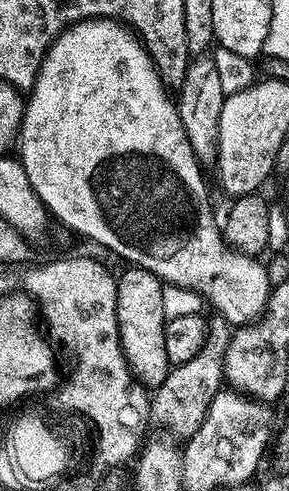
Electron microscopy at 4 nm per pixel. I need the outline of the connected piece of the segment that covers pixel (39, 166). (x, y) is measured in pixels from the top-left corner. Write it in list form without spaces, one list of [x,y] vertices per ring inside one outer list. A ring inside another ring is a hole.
[[[104,17],[83,19],[79,23],[73,23],[66,27],[49,46],[37,74],[37,80],[33,83],[33,89],[28,92],[19,134],[19,148],[21,147],[19,161],[27,173],[27,181],[31,181],[35,193],[41,198],[42,206],[52,216],[54,214],[63,223],[61,225],[64,228],[70,229],[76,236],[83,235],[91,242],[114,251],[119,258],[126,259],[126,264],[149,270],[165,285],[185,287],[200,295],[209,307],[213,306],[222,315],[220,318],[226,324],[244,325],[254,322],[261,318],[269,301],[271,284],[266,272],[266,264],[260,258],[234,250],[225,242],[222,224],[213,216],[213,207],[209,204],[209,191],[205,188],[204,177],[201,176],[203,165],[195,157],[191,149],[191,141],[187,141],[187,133],[177,112],[174,96],[168,95],[165,90],[167,84],[149,56],[149,50],[126,24]]]

